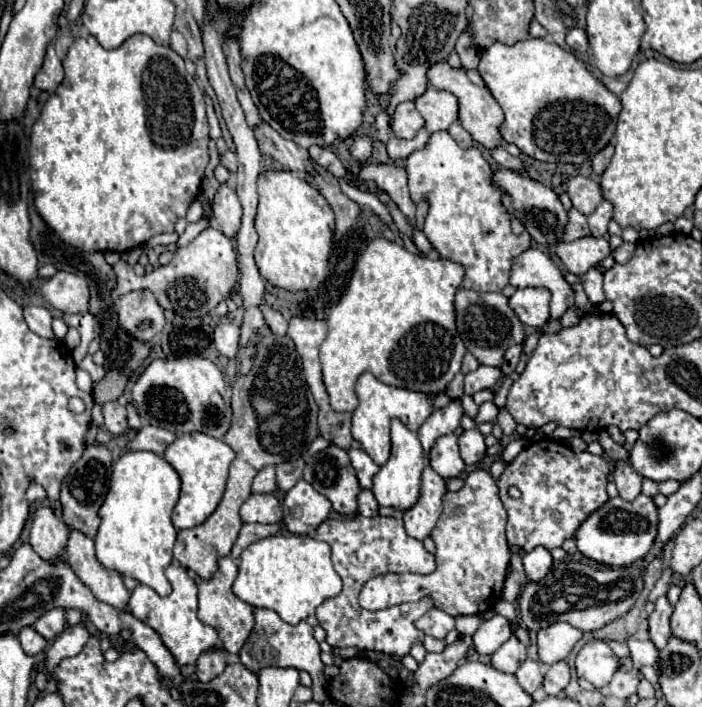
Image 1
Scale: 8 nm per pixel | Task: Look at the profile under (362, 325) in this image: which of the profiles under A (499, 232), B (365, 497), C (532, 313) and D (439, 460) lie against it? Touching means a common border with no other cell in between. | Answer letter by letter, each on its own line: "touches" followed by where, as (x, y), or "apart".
A: touches (457, 262)
B: apart
C: apart
D: apart

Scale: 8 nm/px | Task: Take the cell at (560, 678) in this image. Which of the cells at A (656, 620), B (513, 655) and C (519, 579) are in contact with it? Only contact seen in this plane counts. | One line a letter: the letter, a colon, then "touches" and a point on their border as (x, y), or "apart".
A: apart
B: apart
C: apart

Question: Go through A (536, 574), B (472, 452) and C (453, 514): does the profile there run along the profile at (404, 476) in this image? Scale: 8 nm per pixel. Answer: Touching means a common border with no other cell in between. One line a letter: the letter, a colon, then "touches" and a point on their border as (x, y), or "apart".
A: apart
B: apart
C: apart

